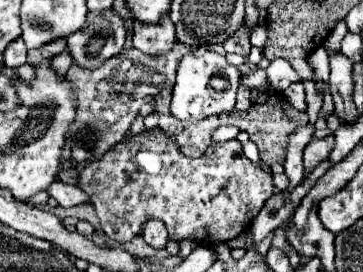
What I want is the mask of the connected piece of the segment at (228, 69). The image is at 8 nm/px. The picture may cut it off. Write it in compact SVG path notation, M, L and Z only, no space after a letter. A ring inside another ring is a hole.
M208 51L202 57L196 57L194 53L186 55L180 61L174 95L172 95L172 115L182 121L202 121L210 115L230 113L236 103L236 89L240 85L240 71L226 63L226 59L214 51ZM222 77L224 85L216 83L214 79Z

